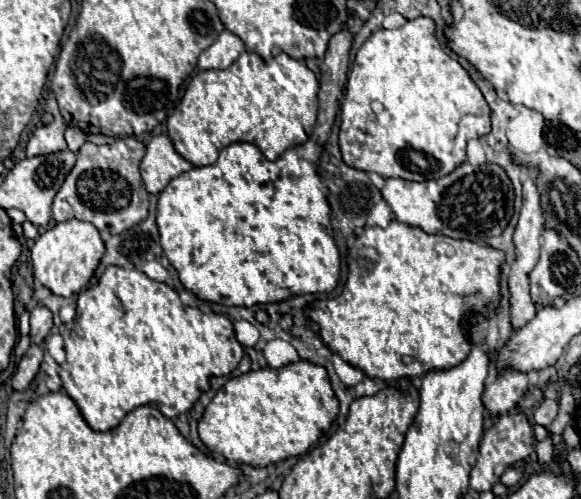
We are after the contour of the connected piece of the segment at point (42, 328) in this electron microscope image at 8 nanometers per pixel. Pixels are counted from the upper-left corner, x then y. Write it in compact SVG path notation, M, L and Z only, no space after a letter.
M36 305L30 313L30 341L34 345L44 345L46 335L52 329L52 313L44 305Z

